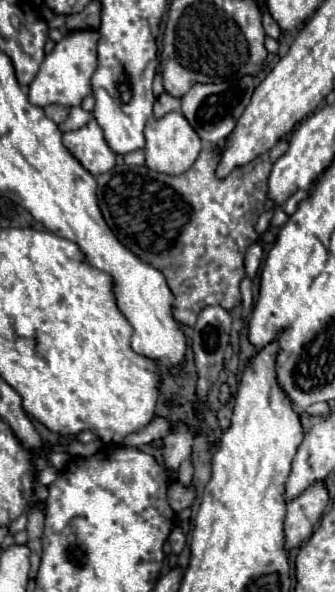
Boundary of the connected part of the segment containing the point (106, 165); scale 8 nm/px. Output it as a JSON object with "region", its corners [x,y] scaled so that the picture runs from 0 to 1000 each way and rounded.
{"region":[[[266,203],[236,220],[194,223],[188,243],[278,297],[296,297],[343,280],[343,257],[319,247],[307,220],[284,203]]]}

